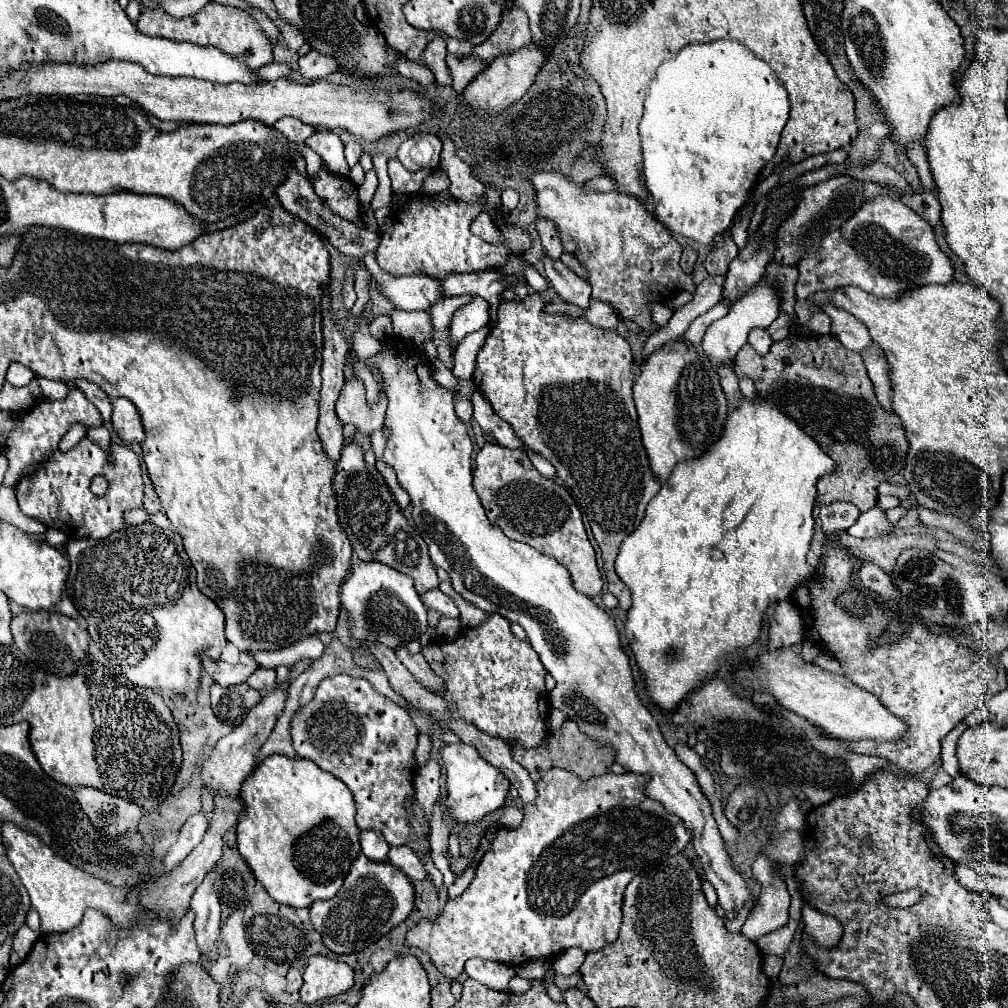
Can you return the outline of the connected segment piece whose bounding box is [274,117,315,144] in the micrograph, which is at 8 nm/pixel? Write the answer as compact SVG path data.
M283 117L274 126L279 132L283 132L291 142L299 142L299 144L305 142L315 132L313 126L292 117Z

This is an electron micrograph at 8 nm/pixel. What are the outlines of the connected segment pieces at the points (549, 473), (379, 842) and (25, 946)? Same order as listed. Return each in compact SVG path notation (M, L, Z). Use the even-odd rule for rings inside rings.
M527 450L527 454L529 454L529 458L531 458L531 462L533 462L533 466L543 474L543 476L547 476L547 478L555 478L555 466L549 462L549 460L545 460L543 456L539 456L537 452L533 452L533 450Z
M373 830L361 832L361 848L363 848L363 854L369 856L371 860L377 860L377 862L387 860L389 844L381 836L381 832L373 832Z
M23 926L17 932L17 936L13 938L13 952L19 954L19 956L27 956L37 938L39 938L39 932L33 932L29 926Z

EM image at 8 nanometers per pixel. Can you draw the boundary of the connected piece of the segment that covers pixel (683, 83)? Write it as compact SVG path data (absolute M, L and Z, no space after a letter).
M715 40L715 42L685 46L675 60L669 60L657 68L657 74L651 80L649 92L645 98L643 118L639 122L639 136L641 136L641 148L643 148L643 174L645 174L649 194L655 202L653 216L663 226L667 226L673 234L685 236L685 238L691 238L691 240L697 240L697 242L709 246L711 238L717 234L723 234L731 226L733 218L743 208L743 204L749 200L749 192L755 186L761 168L767 162L771 162L771 158L773 158L773 148L777 148L777 144L779 144L781 130L783 130L783 124L787 122L787 116L789 116L787 90L781 86L781 82L777 80L775 72L769 68L769 64L765 64L763 60L753 56L745 46L741 46L739 42L731 42L731 40Z

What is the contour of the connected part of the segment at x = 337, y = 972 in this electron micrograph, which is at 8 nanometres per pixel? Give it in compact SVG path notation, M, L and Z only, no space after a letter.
M311 956L303 972L303 986L299 990L303 1004L315 1004L319 1000L333 998L347 992L353 986L353 968L345 962L331 960L327 956Z

